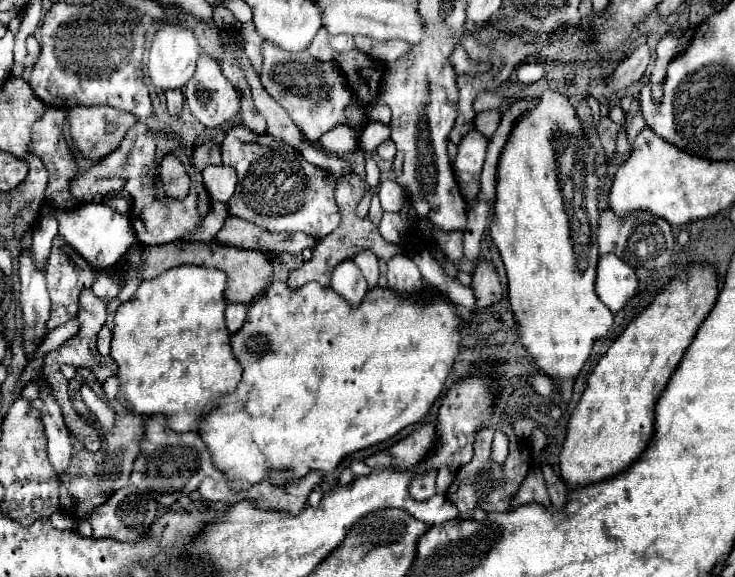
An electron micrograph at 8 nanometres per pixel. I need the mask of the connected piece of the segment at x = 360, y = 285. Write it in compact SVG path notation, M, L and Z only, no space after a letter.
M353 260L341 262L331 276L331 288L343 296L351 306L359 306L367 294L367 282L361 270L355 266Z

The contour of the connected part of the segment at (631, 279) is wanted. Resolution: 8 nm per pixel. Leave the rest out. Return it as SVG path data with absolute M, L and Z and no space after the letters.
M603 254L597 264L597 278L595 278L595 292L599 300L617 314L637 292L637 276L633 268L621 262L615 254Z

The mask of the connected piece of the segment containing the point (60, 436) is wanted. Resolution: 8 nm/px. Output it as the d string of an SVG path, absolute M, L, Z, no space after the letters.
M39 368L35 372L31 382L35 386L39 386L39 398L45 402L45 406L41 410L41 420L45 424L45 434L49 440L47 452L49 452L49 460L51 460L53 468L57 470L57 474L61 474L61 472L65 472L65 468L69 466L69 458L73 456L71 434L65 428L61 406L57 406L57 400L53 398L53 390L51 390L49 382L45 382L43 368Z

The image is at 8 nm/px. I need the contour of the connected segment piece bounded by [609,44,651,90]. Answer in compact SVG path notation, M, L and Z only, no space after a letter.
M641 44L639 48L635 48L635 52L629 58L625 58L617 66L617 70L611 74L611 78L609 78L611 88L613 90L625 90L631 84L641 82L641 78L645 76L649 58L651 58L651 52L649 52L647 44Z

